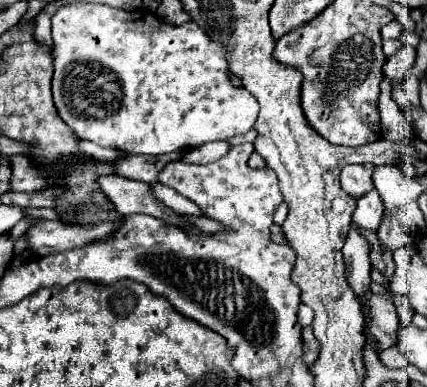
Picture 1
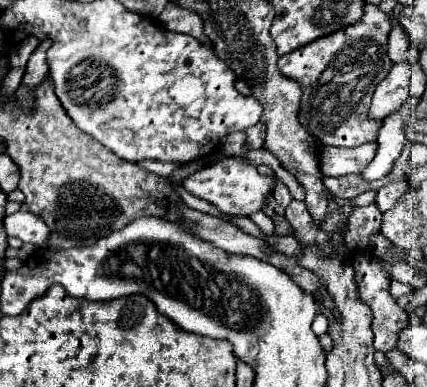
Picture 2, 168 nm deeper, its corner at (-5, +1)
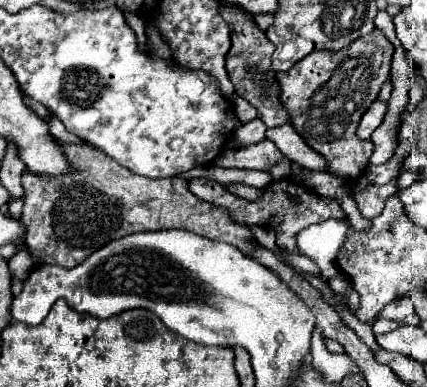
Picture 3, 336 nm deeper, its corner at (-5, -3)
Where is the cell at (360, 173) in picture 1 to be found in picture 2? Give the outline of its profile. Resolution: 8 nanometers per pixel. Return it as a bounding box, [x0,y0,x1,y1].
[320,144,376,176]

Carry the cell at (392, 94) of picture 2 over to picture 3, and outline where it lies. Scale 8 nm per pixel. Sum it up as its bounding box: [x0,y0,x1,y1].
[356,100,386,140]

